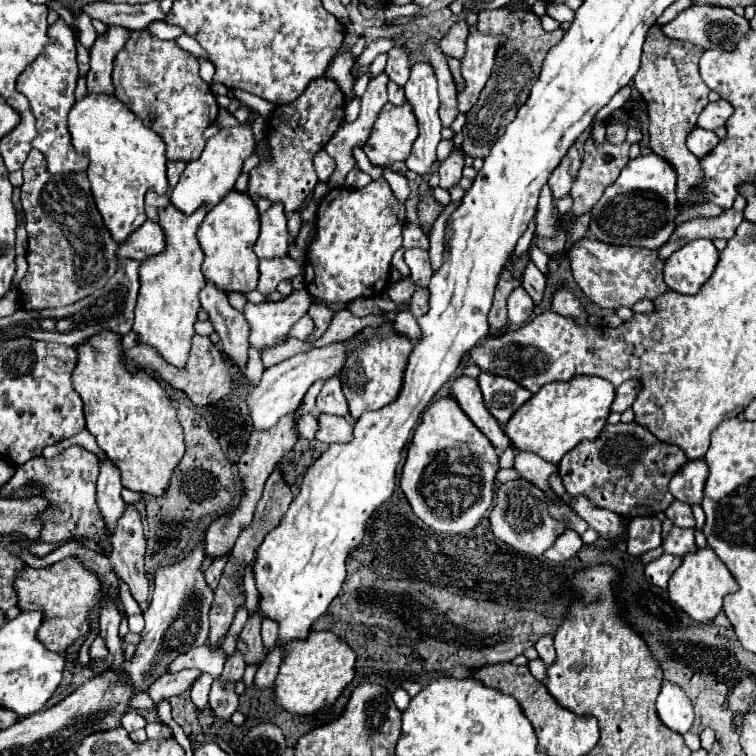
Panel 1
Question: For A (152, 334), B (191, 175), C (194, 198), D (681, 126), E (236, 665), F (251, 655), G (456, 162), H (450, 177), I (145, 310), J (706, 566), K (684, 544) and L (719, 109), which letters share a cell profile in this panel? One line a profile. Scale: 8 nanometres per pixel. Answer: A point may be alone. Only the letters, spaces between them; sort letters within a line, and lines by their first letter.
A I
B C
D
E
F
G H
J
K
L

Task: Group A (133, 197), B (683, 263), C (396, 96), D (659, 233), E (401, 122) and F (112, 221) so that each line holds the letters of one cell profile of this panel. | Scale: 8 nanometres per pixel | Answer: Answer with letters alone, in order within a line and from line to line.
A F
B
C
D
E

